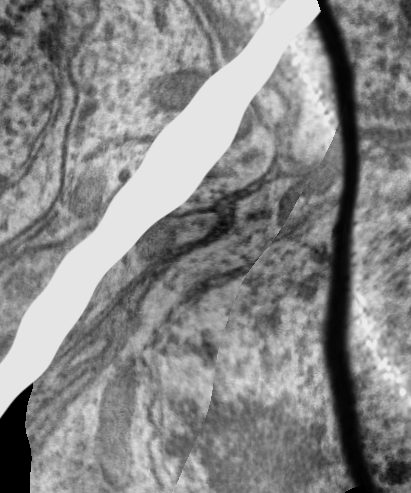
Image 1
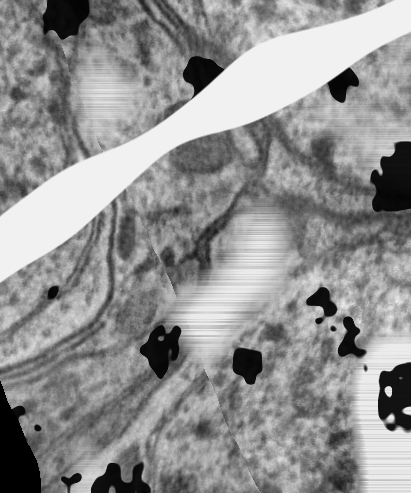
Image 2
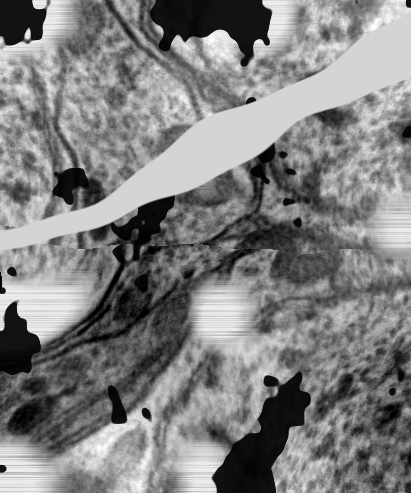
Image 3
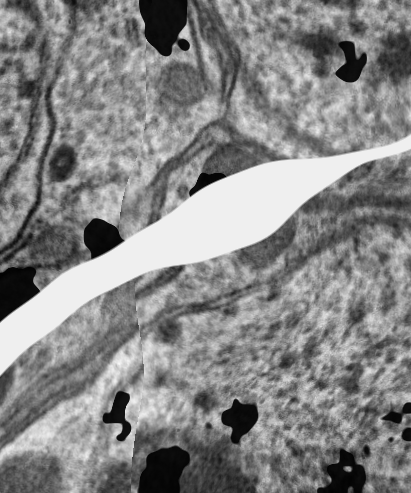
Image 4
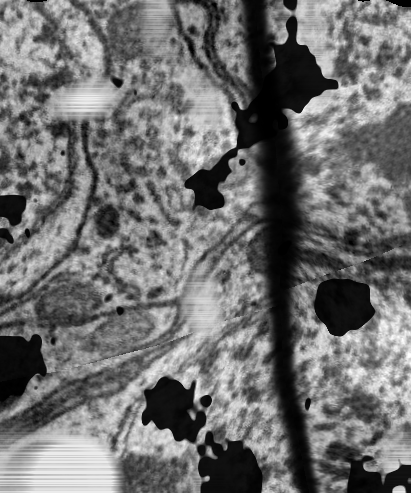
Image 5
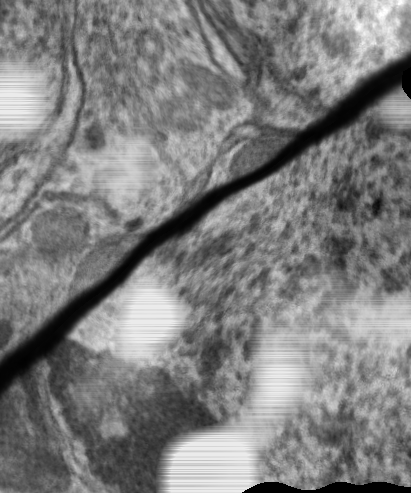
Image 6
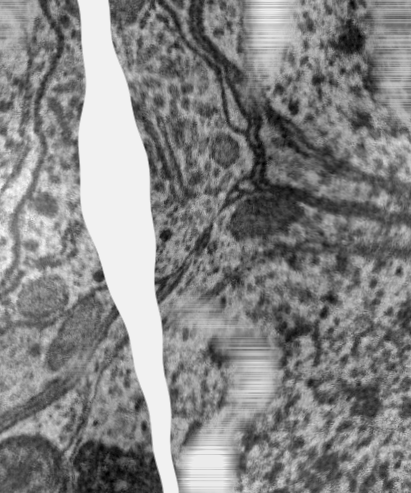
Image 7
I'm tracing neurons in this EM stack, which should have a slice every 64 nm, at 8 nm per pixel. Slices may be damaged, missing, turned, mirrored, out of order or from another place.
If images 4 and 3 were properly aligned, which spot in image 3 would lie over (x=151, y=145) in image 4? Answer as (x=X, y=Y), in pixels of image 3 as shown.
(x=176, y=235)

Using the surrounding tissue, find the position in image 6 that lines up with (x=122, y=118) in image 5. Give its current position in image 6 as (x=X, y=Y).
(x=98, y=19)

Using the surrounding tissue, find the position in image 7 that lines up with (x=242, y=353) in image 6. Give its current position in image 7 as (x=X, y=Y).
(x=261, y=482)

